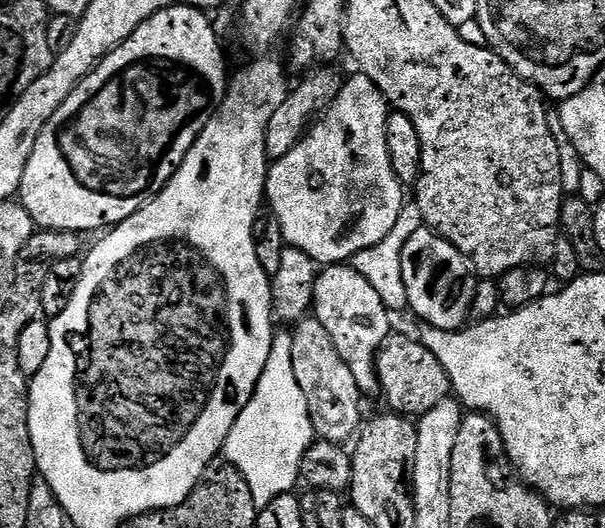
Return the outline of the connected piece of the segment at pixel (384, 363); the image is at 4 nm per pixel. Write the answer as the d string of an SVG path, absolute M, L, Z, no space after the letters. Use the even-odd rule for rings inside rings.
M392 336L379 350L375 370L379 376L381 395L387 399L386 408L408 418L418 419L452 396L451 380L445 367L441 367L433 351L423 346L422 340Z

